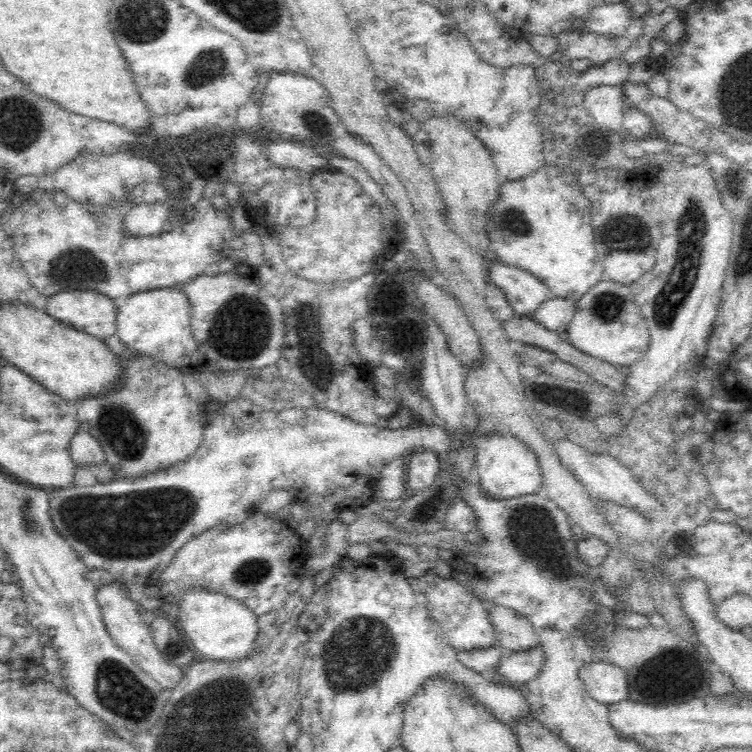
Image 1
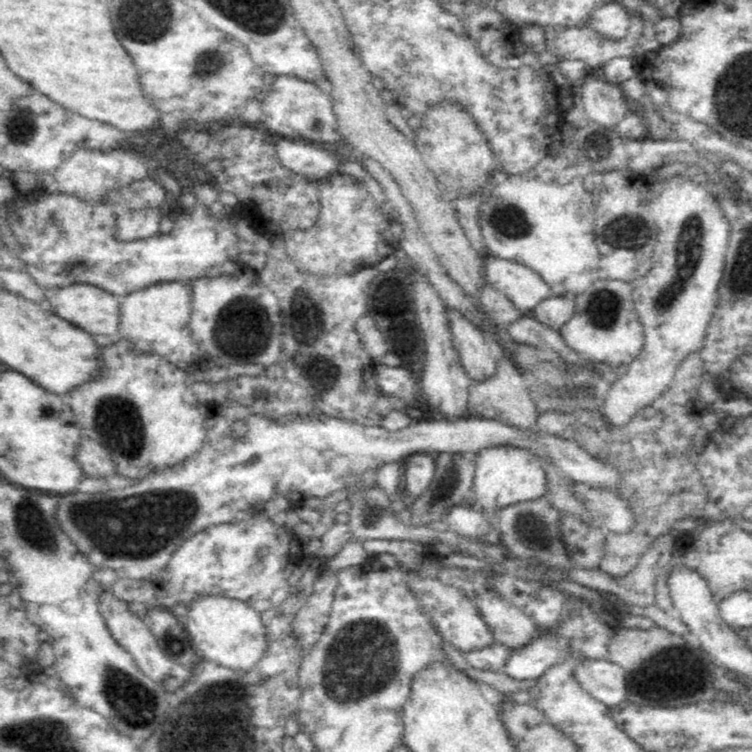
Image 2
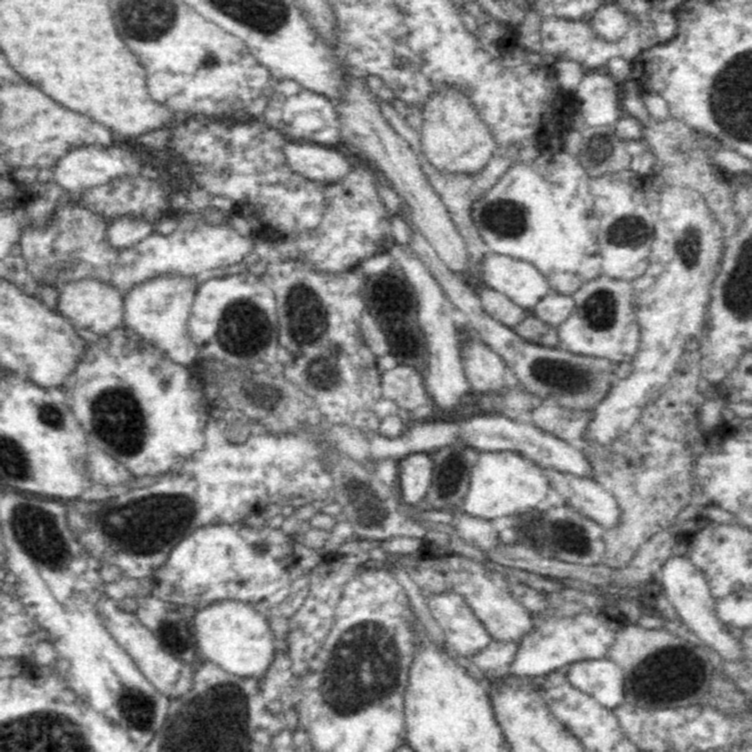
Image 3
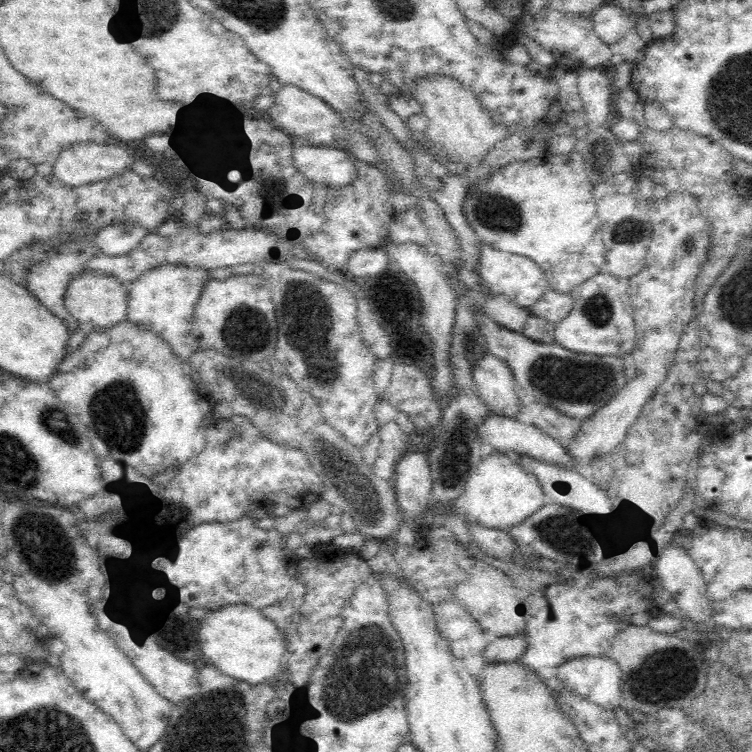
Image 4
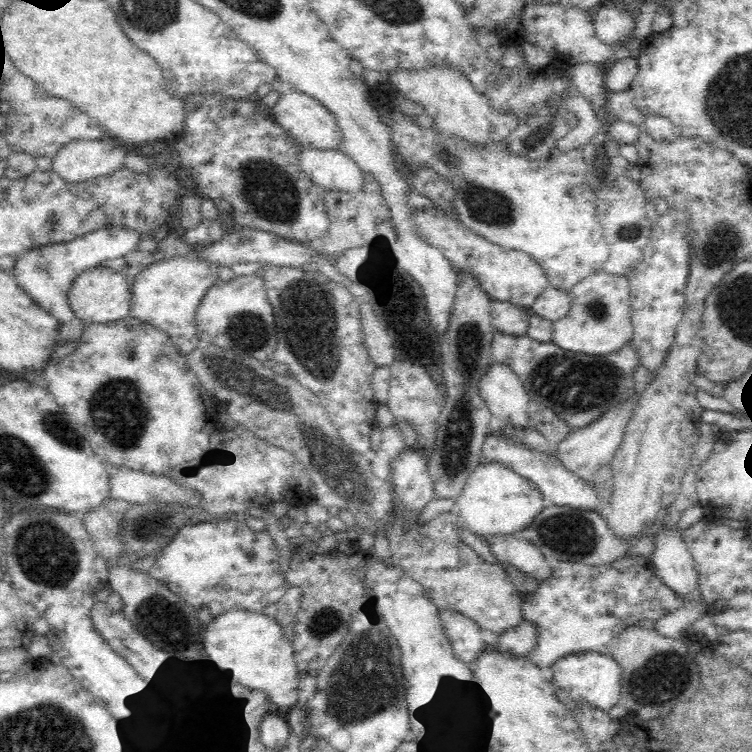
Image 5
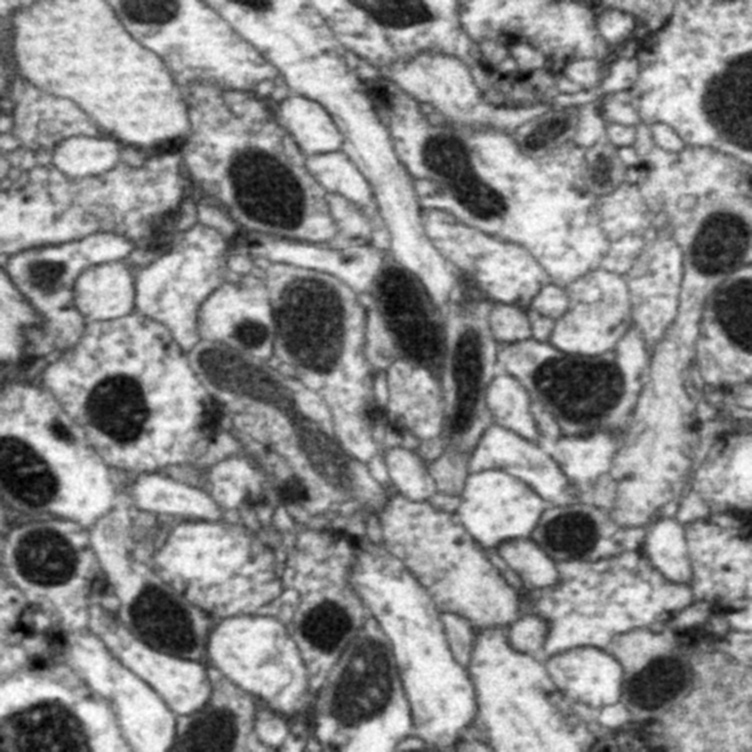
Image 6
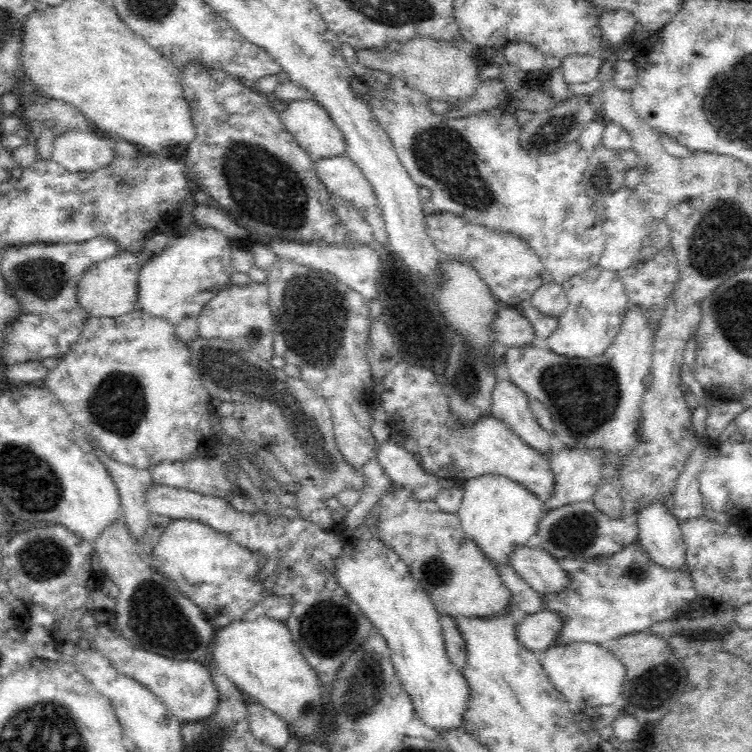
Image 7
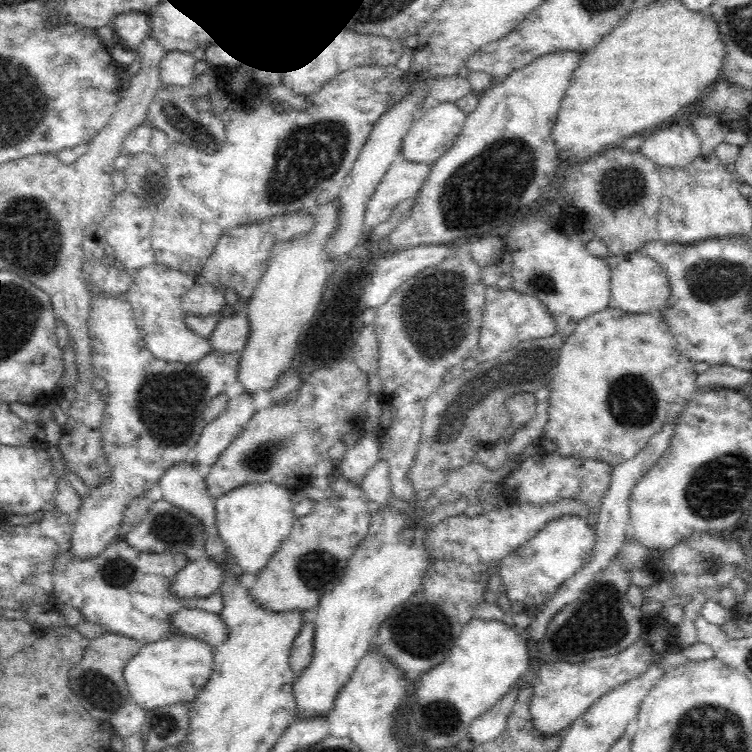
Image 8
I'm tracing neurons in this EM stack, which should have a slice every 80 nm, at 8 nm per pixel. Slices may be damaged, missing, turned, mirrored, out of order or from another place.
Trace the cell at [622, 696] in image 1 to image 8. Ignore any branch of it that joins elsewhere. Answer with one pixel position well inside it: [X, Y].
[169, 672]

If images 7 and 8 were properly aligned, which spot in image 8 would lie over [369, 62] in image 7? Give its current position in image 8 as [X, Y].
[382, 62]

